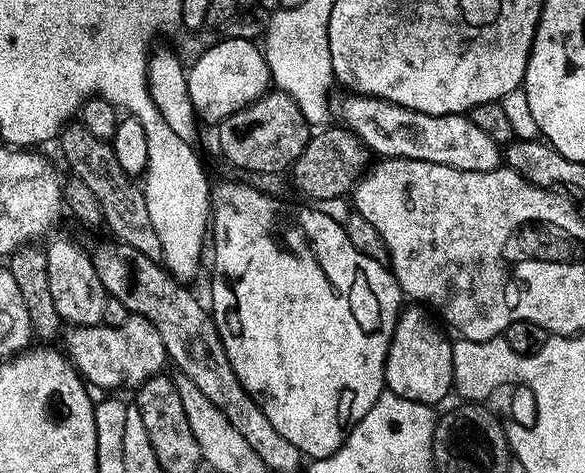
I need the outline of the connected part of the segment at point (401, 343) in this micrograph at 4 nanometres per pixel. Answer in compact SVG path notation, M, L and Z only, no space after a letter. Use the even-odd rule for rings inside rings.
M409 307L402 309L392 334L387 362L384 364L385 384L388 391L396 393L404 391L404 386L409 386L407 389L409 400L437 406L448 393L452 393L454 387L452 341L429 320L422 307Z

